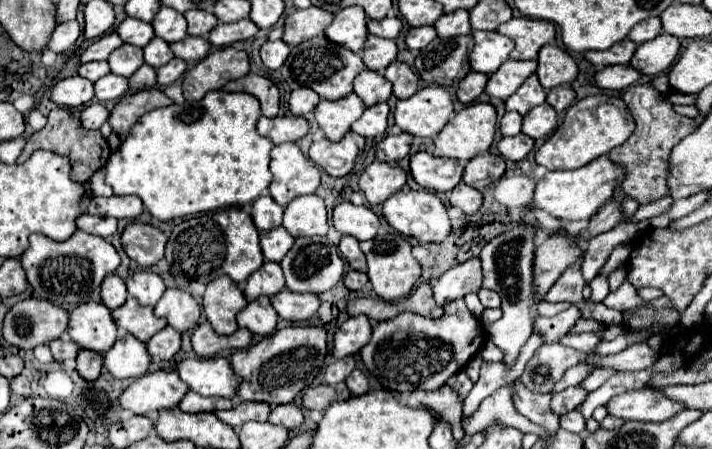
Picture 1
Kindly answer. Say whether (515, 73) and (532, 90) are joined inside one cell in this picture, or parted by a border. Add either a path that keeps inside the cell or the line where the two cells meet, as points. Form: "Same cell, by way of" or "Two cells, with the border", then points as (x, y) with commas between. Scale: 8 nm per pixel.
Two cells, with the border (505, 101), (511, 94), (517, 91), (517, 88), (531, 74), (536, 73)

